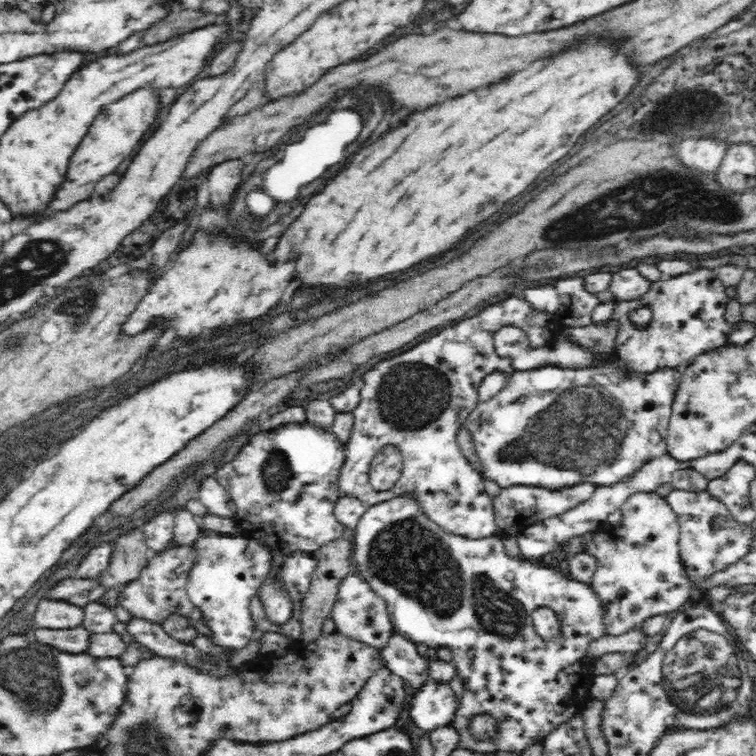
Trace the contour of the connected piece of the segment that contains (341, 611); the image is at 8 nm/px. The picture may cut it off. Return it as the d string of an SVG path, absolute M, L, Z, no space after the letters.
M350 574L342 579L330 617L335 622L337 633L378 650L386 648L389 640L394 636L393 624L387 613L386 603L376 596L370 585L357 574Z

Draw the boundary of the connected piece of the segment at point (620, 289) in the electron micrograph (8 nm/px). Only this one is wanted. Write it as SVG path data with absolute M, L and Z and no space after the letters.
M628 268L618 274L614 274L614 280L610 284L610 292L616 296L615 300L638 300L644 294L649 293L655 287L654 280L642 276L638 270Z

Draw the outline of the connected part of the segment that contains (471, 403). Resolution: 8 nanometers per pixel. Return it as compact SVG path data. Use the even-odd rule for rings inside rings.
M506 298L500 304L484 308L478 316L462 318L445 323L442 330L418 345L390 358L378 362L362 376L361 402L353 411L355 416L351 437L345 442L346 460L336 480L336 497L354 499L366 507L387 503L398 497L412 499L416 506L444 532L467 539L493 537L499 530L494 500L486 493L486 481L479 470L469 461L459 445L459 430L463 428L471 413L480 402L480 385L494 370L513 373L512 358L500 357L493 342L494 332L507 325L520 326L526 332L529 348L546 346L556 334L548 324L556 314L534 308L522 298ZM392 446L403 456L403 468L399 482L388 491L374 491L369 483L369 468L375 456L384 448Z

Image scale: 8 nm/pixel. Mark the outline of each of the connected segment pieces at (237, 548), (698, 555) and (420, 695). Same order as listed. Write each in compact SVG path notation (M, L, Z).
M204 531L194 545L201 561L189 572L189 600L205 612L204 622L213 634L211 639L218 646L242 649L259 635L257 622L250 610L250 598L270 573L273 549L254 538L228 537Z
M673 488L664 498L679 522L680 555L686 559L687 576L699 578L714 570L722 570L724 566L740 560L752 548L754 536L751 527L736 522L729 508L707 490L697 493Z
M428 677L416 688L406 706L412 722L428 734L452 722L457 700L449 683L438 683Z

